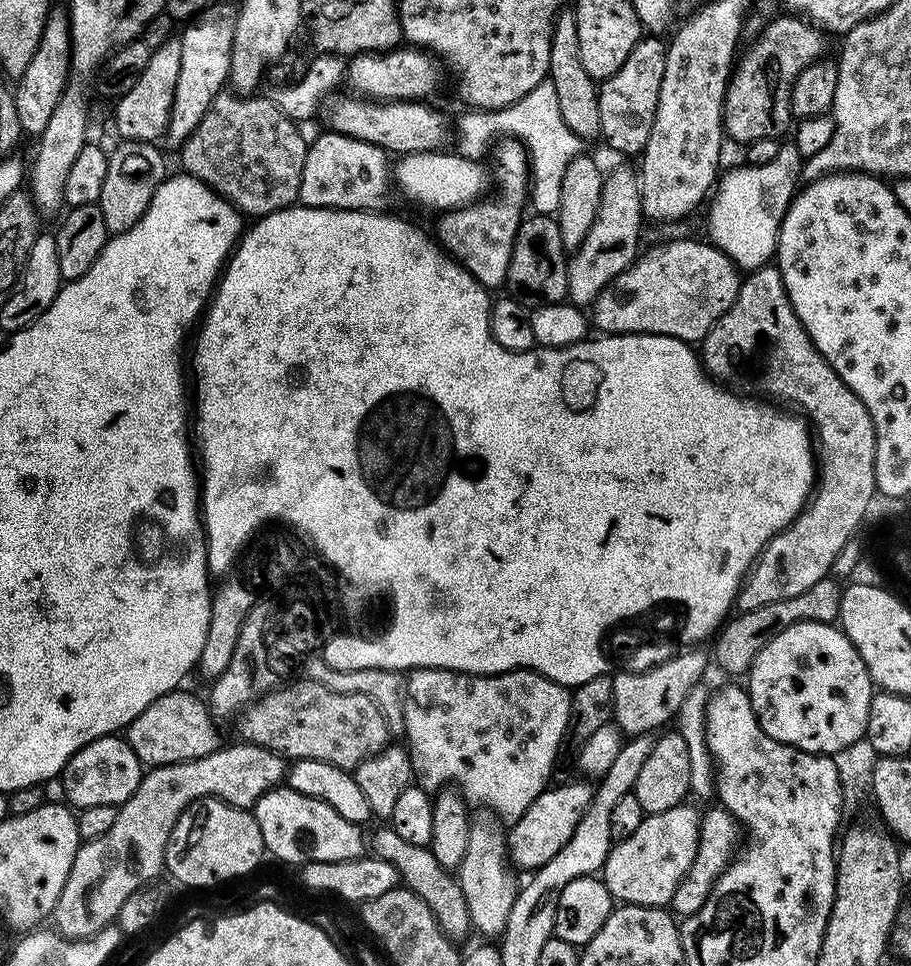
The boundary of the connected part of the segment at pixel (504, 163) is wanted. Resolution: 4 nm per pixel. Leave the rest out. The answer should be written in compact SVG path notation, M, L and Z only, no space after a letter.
M504 138L491 149L490 159L496 163L496 174L494 170L494 190L496 186L496 196L489 195L477 203L469 204L468 207L460 207L455 210L445 211L440 221L436 224L434 236L442 245L445 252L452 259L457 260L461 266L472 275L483 288L495 290L504 288L510 270L510 258L514 254L514 242L520 229L520 222L525 215L526 201L529 199L530 189L530 169L529 156L527 150L519 140Z

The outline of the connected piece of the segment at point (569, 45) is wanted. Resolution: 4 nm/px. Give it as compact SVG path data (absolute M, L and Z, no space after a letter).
M570 10L561 11L553 24L551 38L550 66L548 75L557 91L558 106L566 126L581 138L594 138L600 136L600 111L596 101L598 91L597 81L582 67L581 59L578 58L578 36L575 13Z

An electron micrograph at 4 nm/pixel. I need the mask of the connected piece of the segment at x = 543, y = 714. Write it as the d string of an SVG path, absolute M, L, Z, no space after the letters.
M418 668L409 671L404 685L404 730L403 739L408 739L406 749L412 763L412 775L415 783L421 788L439 790L445 786L458 786L465 797L480 796L485 809L491 810L505 825L511 826L526 814L530 802L538 798L544 789L549 787L552 767L556 764L556 755L560 752L560 743L565 743L570 718L571 691L565 685L546 678L540 672L532 672L529 668L515 668L509 672L499 672L497 676L472 676L468 672L451 672L445 668Z

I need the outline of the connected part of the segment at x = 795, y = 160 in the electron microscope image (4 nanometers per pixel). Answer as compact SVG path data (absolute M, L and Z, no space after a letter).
M784 142L781 143L780 149L778 150L778 154L774 157L774 162L766 162L762 166L754 166L750 163L745 163L743 165L744 168L732 168L728 173L721 175L718 180L717 188L715 189L714 195L711 197L710 203L707 205L708 208L708 236L707 239L711 241L711 243L715 244L717 248L721 248L723 252L727 254L732 261L736 263L736 267L741 270L755 270L757 268L765 267L775 257L776 255L776 239L778 238L778 234L780 233L780 224L784 221L784 215L786 214L786 210L790 205L792 205L792 198L796 195L798 189L802 184L802 173L804 170L804 162L805 157L800 155L800 151L796 149L795 143L792 142Z

